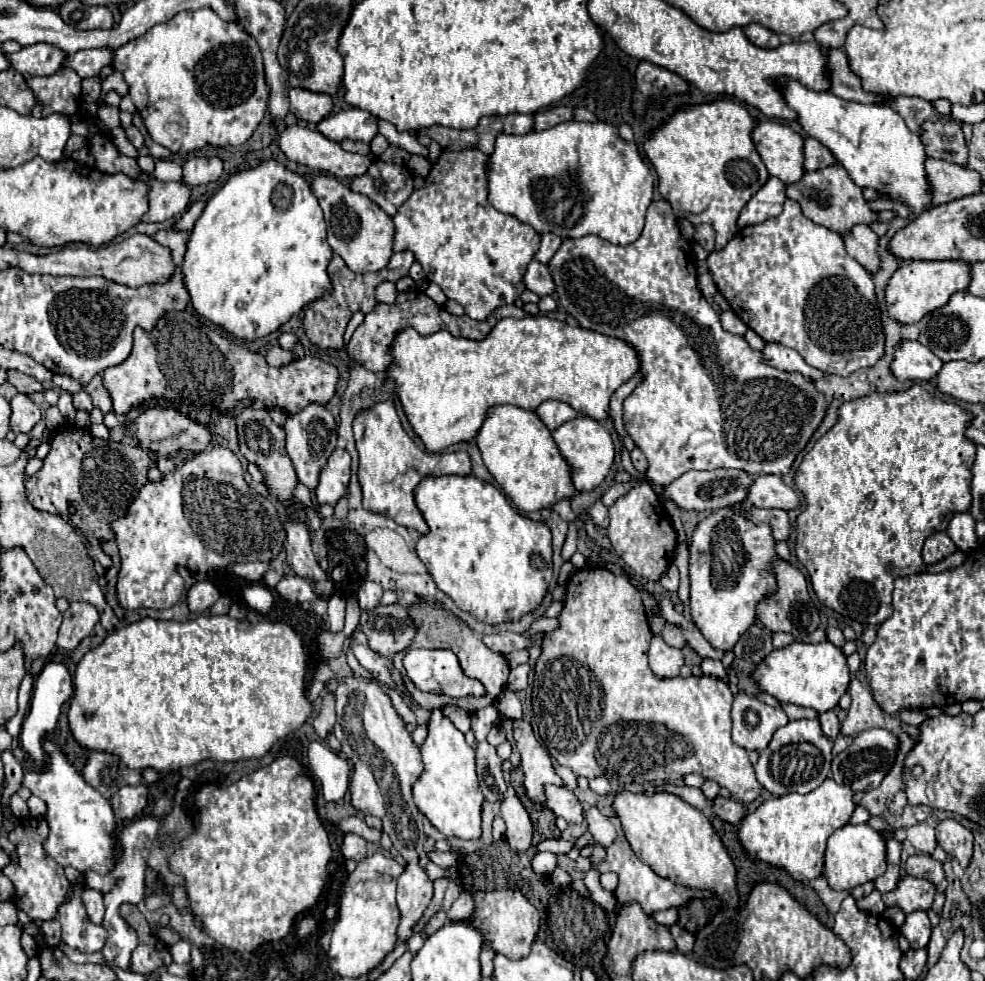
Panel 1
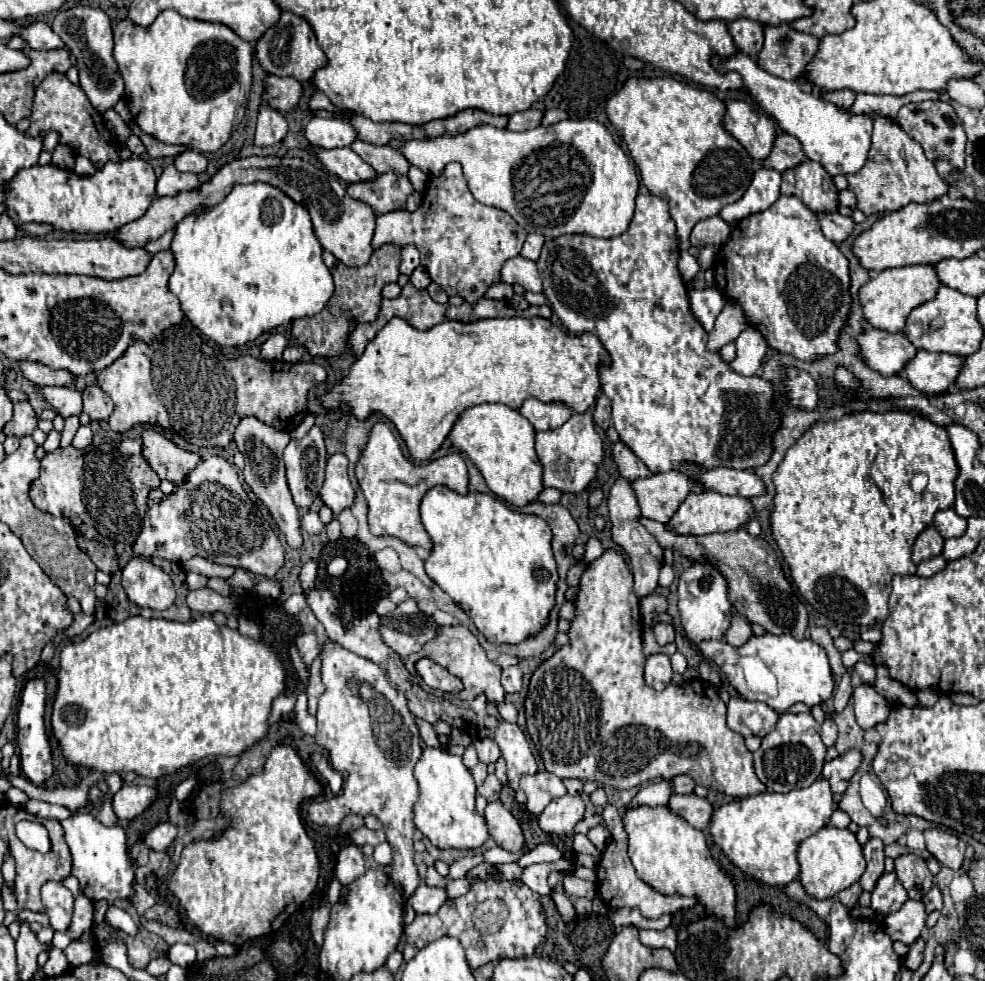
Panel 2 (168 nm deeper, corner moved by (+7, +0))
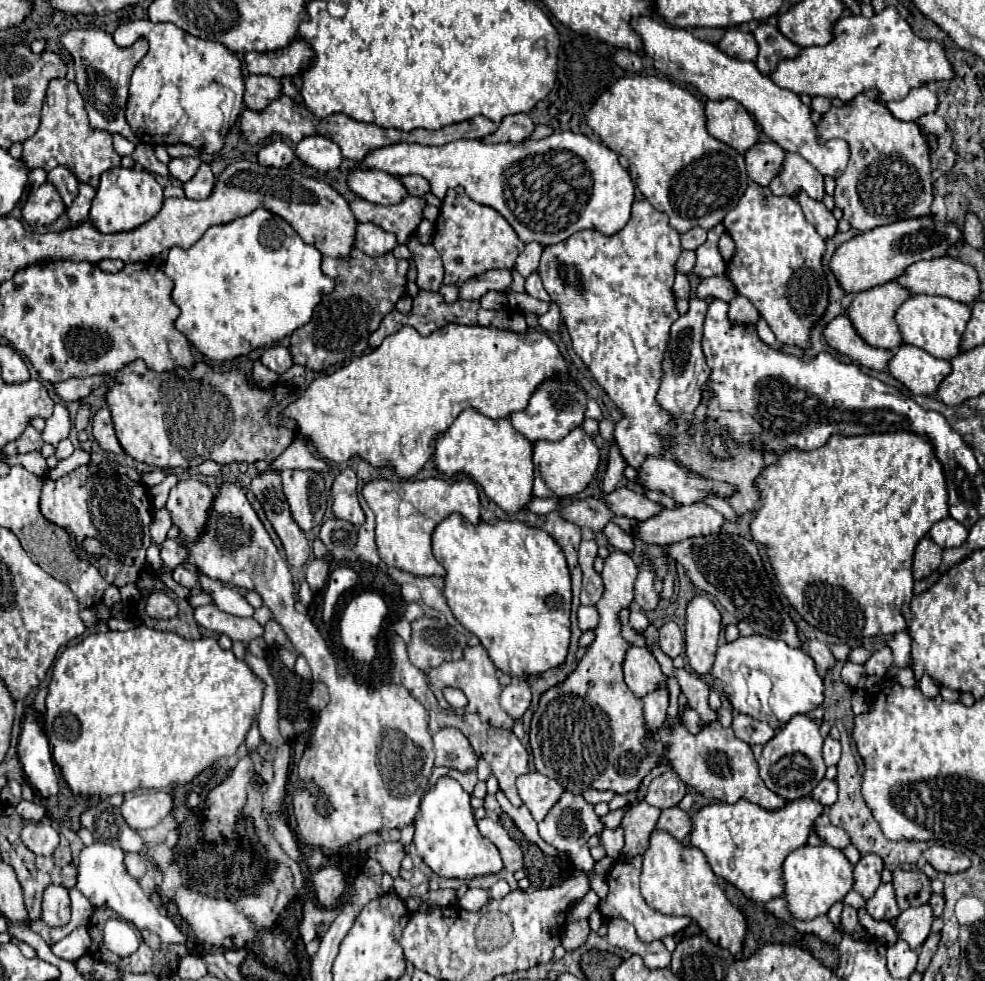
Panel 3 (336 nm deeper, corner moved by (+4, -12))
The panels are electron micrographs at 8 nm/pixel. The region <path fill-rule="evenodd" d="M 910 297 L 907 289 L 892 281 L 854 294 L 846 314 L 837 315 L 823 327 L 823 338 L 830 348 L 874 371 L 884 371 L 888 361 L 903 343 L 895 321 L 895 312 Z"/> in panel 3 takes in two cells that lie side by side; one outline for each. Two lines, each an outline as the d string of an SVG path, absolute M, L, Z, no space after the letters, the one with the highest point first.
M893 280L888 281L884 285L877 285L877 287L872 287L871 289L867 289L867 291L854 294L853 301L845 309L846 317L849 317L857 335L867 345L895 352L899 348L899 345L903 343L903 339L901 339L899 329L896 325L895 312L909 297L910 293L907 292L907 289L894 283Z
M846 314L837 315L823 327L823 338L830 348L848 357L851 362L858 363L874 371L884 371L892 352L867 345L857 335L853 324Z

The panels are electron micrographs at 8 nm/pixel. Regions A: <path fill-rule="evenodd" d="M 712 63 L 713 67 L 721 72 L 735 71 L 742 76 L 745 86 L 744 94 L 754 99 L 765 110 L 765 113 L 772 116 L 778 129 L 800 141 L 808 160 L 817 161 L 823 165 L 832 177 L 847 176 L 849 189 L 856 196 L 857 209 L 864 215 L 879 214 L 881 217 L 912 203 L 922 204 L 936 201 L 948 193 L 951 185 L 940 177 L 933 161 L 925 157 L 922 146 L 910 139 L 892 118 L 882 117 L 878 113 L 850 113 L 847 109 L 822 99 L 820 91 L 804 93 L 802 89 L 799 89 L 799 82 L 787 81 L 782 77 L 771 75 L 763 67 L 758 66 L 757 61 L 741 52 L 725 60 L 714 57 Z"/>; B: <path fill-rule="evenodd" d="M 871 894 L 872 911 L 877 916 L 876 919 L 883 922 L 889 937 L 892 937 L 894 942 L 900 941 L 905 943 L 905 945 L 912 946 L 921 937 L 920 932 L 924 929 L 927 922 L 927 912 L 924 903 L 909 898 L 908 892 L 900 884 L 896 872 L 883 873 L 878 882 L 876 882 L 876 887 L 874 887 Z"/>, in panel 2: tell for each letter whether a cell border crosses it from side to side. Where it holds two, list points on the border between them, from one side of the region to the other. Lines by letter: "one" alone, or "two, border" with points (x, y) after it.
A: two, border (869, 115), (874, 120), (870, 138), (869, 159), (859, 171), (847, 176)
B: two, border (908, 897), (897, 910), (891, 912), (882, 921)

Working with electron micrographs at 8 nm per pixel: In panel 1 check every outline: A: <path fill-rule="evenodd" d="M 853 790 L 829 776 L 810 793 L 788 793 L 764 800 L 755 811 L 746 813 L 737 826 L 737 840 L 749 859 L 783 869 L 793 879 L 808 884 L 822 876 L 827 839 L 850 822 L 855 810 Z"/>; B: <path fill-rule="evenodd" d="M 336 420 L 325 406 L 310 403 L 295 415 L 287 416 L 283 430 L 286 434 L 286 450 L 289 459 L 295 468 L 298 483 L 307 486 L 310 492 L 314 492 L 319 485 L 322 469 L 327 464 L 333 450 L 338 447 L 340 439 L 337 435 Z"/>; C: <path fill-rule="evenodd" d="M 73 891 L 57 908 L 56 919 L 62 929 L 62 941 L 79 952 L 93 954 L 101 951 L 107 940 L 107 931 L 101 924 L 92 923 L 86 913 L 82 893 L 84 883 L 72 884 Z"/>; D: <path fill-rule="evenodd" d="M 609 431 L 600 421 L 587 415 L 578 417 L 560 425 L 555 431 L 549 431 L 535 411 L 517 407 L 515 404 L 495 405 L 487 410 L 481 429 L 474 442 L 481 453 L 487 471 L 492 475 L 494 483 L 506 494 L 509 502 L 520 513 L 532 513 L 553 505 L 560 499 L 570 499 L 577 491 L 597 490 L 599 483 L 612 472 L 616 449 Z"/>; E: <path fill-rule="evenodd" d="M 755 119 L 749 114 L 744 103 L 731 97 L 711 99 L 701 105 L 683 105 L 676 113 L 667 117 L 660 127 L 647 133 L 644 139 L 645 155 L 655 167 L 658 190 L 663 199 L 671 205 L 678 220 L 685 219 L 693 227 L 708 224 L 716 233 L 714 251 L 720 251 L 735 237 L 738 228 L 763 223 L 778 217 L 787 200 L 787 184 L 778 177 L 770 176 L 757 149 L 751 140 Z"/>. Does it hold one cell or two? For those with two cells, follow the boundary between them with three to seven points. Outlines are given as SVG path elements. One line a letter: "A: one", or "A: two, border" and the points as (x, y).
A: one
B: one
C: one
D: two, border (552, 431), (550, 436), (556, 444), (558, 452), (570, 468), (570, 480), (576, 491)
E: two, border (769, 175), (762, 186), (738, 212), (735, 224), (737, 228)

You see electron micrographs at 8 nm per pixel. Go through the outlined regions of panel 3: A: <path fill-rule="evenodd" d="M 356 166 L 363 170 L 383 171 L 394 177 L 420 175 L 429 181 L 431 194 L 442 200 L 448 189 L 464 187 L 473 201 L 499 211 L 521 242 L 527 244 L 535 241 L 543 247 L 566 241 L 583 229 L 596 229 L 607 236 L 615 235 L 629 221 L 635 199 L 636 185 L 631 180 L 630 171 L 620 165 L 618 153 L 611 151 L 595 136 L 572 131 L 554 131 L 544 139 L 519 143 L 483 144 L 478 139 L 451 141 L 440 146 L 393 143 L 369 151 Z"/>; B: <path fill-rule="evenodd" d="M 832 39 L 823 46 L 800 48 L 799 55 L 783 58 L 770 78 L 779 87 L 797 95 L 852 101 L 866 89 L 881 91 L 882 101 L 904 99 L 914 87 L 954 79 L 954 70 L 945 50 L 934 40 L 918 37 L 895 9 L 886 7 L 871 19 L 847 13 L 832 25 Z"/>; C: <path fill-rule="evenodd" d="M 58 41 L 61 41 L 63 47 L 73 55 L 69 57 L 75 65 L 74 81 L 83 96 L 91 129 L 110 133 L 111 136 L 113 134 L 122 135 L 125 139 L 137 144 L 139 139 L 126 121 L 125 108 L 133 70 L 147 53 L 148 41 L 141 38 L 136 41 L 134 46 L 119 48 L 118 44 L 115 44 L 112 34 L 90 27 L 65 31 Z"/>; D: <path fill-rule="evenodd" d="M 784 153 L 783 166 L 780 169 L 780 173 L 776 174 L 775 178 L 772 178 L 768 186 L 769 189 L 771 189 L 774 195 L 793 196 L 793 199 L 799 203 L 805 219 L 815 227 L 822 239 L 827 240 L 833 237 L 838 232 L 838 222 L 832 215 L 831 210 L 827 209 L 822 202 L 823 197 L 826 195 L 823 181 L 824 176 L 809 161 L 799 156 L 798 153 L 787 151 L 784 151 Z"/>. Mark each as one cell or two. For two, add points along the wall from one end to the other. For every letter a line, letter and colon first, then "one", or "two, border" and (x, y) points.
A: one
B: one
C: one
D: two, border (791, 195), (796, 190), (801, 189), (813, 198), (821, 201)

